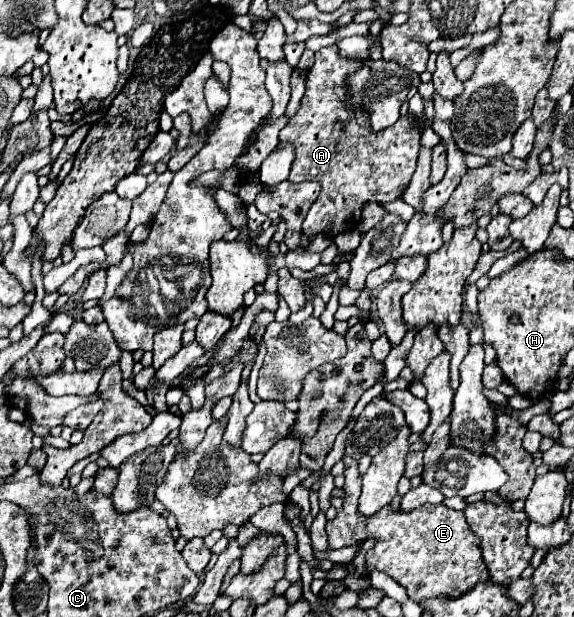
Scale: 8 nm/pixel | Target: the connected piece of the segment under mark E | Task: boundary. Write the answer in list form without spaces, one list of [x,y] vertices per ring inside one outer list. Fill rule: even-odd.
[[[344,456],[342,462],[344,462],[344,466],[346,466],[346,470],[344,470],[344,478],[346,478],[346,482],[344,482],[344,488],[342,488],[342,490],[344,490],[344,496],[342,496],[342,508],[340,508],[340,512],[336,514],[334,520],[328,520],[328,522],[326,522],[328,546],[330,546],[332,550],[344,548],[344,546],[362,544],[362,542],[366,542],[368,538],[374,538],[374,540],[376,540],[374,548],[370,548],[370,550],[366,552],[366,576],[370,576],[372,570],[380,570],[380,572],[388,574],[390,578],[394,578],[402,588],[406,588],[406,592],[408,592],[410,598],[418,598],[418,600],[420,600],[420,598],[438,598],[438,596],[440,596],[440,598],[458,598],[460,594],[464,594],[466,590],[470,590],[470,588],[466,588],[466,586],[476,586],[478,582],[488,580],[488,570],[486,570],[486,564],[484,564],[484,560],[482,560],[482,552],[480,552],[480,538],[474,536],[474,532],[470,530],[470,526],[468,526],[468,522],[466,522],[466,518],[464,518],[464,512],[450,510],[450,508],[446,508],[444,504],[422,504],[420,508],[410,510],[410,512],[404,512],[404,510],[392,510],[392,506],[386,506],[386,508],[382,508],[378,514],[362,516],[362,514],[358,514],[358,496],[360,496],[360,482],[362,482],[362,476],[358,474],[358,462],[356,462],[354,458],[348,458],[348,456]]]

